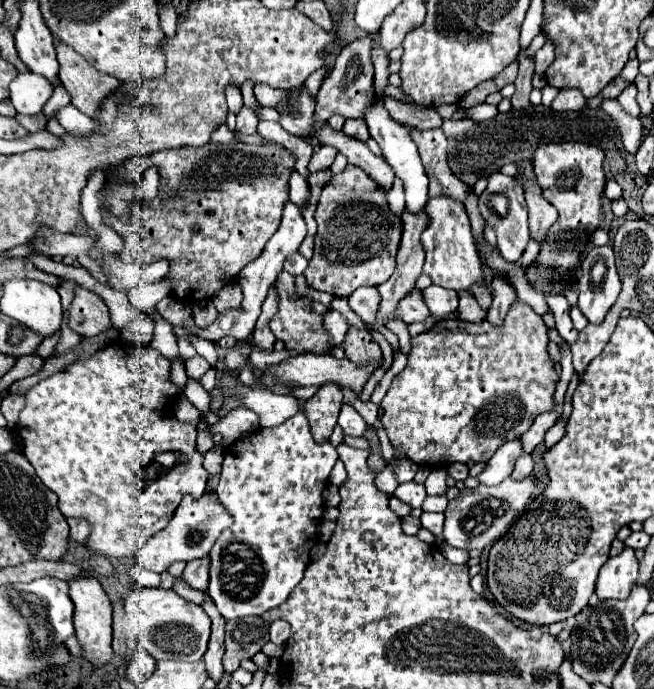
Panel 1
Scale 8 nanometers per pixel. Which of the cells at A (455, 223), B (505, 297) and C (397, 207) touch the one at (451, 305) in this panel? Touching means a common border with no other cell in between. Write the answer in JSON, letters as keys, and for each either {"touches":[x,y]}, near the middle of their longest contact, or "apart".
{"A":{"touches":[445,287]},"B":"apart","C":"apart"}

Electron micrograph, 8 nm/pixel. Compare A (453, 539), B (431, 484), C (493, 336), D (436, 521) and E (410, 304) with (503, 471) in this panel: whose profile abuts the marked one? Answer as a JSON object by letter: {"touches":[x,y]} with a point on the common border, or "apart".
{"A":{"touches":[496,484]},"B":"apart","C":{"touches":[501,446]},"D":"apart","E":"apart"}

